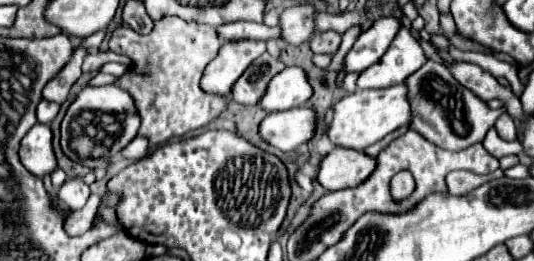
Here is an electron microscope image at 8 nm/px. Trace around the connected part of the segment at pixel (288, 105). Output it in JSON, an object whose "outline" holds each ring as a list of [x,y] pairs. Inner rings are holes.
{"outline":[[[286,67],[268,85],[260,107],[268,113],[302,107],[312,97],[312,87],[300,67]]]}

